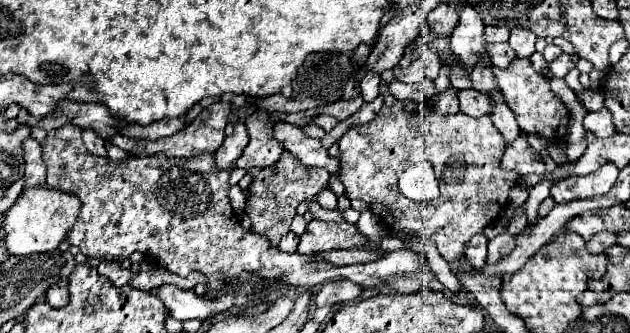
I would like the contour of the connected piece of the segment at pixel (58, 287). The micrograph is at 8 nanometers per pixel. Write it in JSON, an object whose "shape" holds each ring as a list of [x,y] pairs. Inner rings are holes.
{"shape":[[[68,279],[56,281],[52,287],[44,291],[44,295],[46,295],[46,303],[52,307],[68,305]]]}

